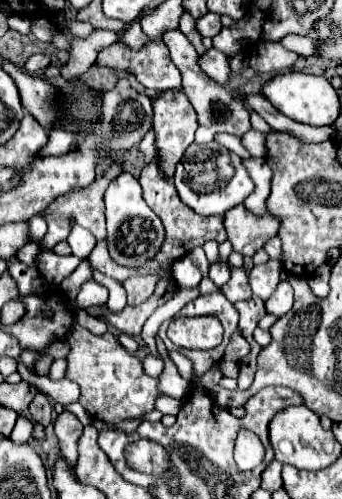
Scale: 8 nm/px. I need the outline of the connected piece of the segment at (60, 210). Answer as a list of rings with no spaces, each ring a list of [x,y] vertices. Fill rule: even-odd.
[[[111,167],[111,169],[105,173],[105,177],[103,177],[103,179],[97,179],[95,183],[91,183],[89,189],[85,187],[85,189],[71,191],[69,195],[63,195],[61,199],[55,199],[55,201],[43,211],[43,215],[47,217],[47,225],[49,225],[49,233],[46,233],[45,237],[43,237],[43,241],[41,241],[43,250],[51,250],[57,243],[66,240],[70,234],[72,223],[79,223],[81,227],[87,227],[87,229],[95,235],[97,241],[101,241],[101,239],[107,237],[107,231],[105,231],[105,215],[103,215],[103,211],[105,211],[105,207],[103,207],[103,193],[105,193],[109,181],[111,181],[115,175],[119,175],[119,173],[121,173],[119,167]]]

